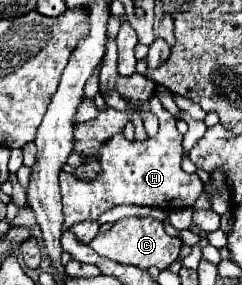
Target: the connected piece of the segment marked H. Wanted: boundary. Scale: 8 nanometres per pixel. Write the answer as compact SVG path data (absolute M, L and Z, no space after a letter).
M157 96L149 100L151 110L159 118L159 132L145 142L129 142L125 136L117 134L101 146L99 164L101 172L93 180L77 178L73 174L59 174L59 186L63 196L63 230L71 228L77 222L85 222L89 218L97 220L109 208L131 204L131 206L151 206L165 212L175 212L181 208L191 208L201 194L201 178L197 174L189 174L181 168L183 160L183 136L177 130L177 118L163 108Z

